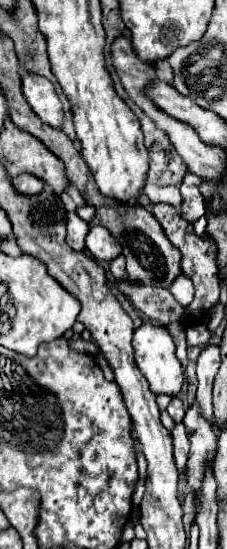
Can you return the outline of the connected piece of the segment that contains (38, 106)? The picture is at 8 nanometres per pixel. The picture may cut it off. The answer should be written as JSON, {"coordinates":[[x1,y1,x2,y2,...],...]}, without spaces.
{"coordinates":[[24,74,22,76,22,94,30,104,32,112,52,128,60,128,62,124,62,104,50,80,38,74]]}

